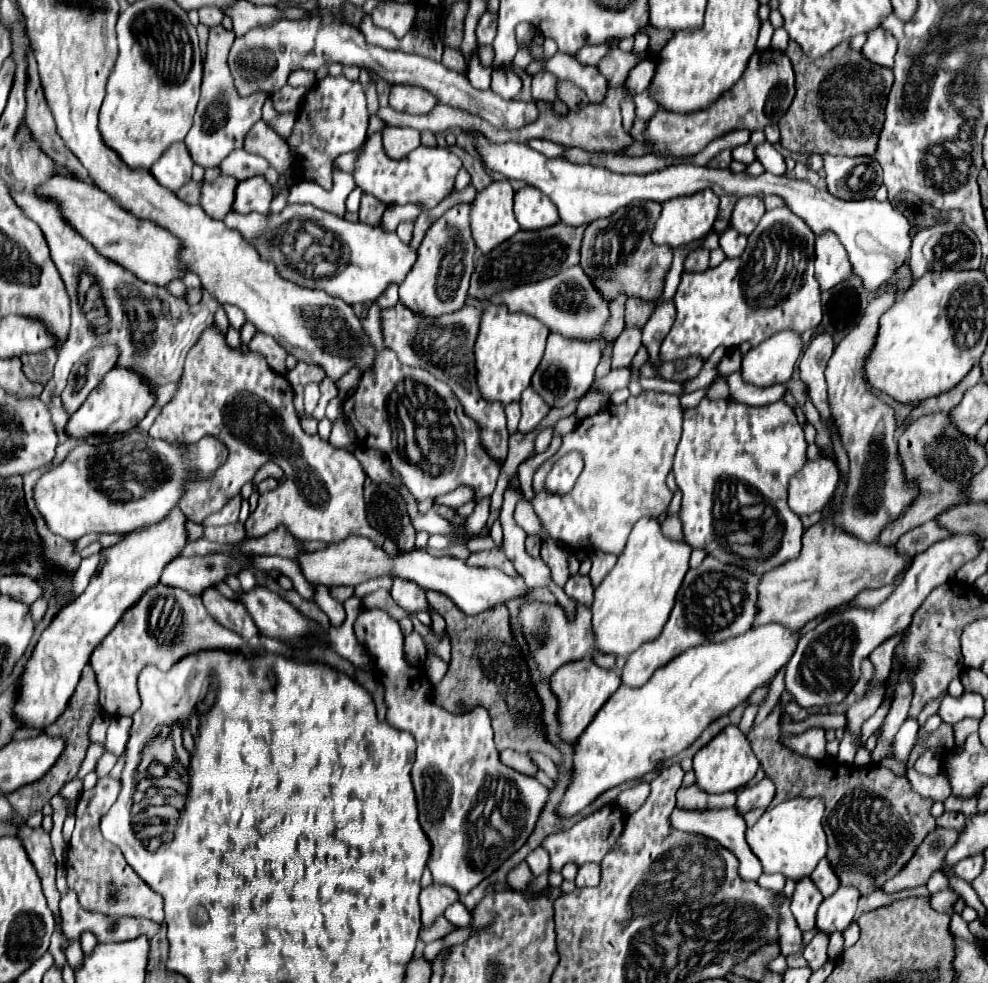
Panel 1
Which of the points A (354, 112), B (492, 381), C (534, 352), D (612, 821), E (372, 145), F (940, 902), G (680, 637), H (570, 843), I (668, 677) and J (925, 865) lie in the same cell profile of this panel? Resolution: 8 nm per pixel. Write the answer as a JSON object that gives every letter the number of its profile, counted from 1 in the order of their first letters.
{"A":1,"B":2,"C":2,"D":3,"E":4,"F":5,"G":6,"H":3,"I":7,"J":8}

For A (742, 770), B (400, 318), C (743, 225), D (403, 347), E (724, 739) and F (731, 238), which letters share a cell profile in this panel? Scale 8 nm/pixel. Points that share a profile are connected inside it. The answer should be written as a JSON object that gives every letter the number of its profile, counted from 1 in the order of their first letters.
{"A":1,"B":2,"C":3,"D":2,"E":1,"F":4}

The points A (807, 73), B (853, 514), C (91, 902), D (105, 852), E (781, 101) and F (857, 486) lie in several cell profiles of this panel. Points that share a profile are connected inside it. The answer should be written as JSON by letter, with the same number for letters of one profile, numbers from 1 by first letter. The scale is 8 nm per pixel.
{"A":1,"B":2,"C":3,"D":3,"E":4,"F":2}

